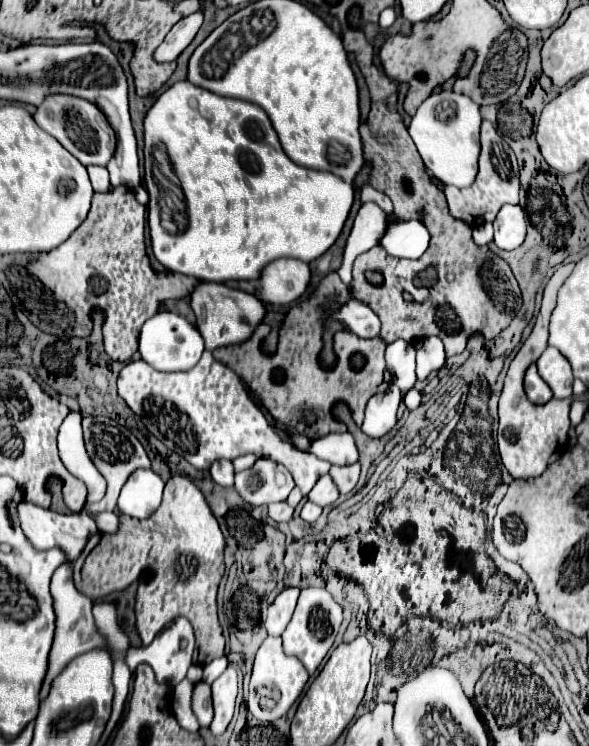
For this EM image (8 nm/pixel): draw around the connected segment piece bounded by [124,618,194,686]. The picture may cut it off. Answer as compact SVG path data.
M176 618L168 628L164 628L150 646L140 646L140 648L128 648L124 654L124 660L130 668L130 672L136 670L138 664L150 664L154 668L154 674L160 684L168 682L170 686L176 686L182 678L186 678L188 668L192 666L192 652L194 652L194 634L192 626L186 618Z

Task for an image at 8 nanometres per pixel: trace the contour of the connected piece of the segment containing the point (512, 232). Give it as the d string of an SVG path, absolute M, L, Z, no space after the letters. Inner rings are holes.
M506 204L494 220L494 244L502 250L514 250L524 242L528 214L520 206Z

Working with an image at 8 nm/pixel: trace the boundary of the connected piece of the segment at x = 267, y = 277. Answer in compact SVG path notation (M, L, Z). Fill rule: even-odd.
M278 258L266 266L260 280L260 298L264 302L290 304L304 294L310 282L310 268L294 258Z

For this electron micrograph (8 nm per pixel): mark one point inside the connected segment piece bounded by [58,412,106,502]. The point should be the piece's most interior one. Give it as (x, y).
(70, 443)

